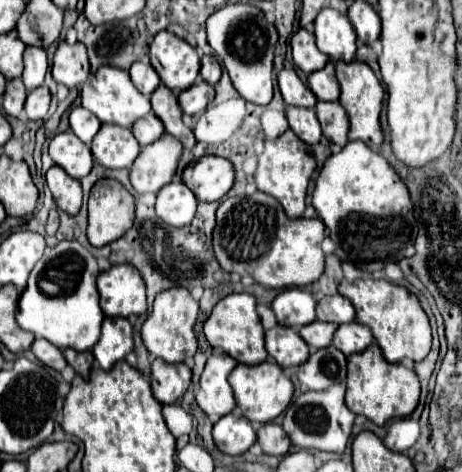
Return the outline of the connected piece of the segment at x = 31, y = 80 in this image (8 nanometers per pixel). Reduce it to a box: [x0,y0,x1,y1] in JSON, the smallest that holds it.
[23,47,47,91]

